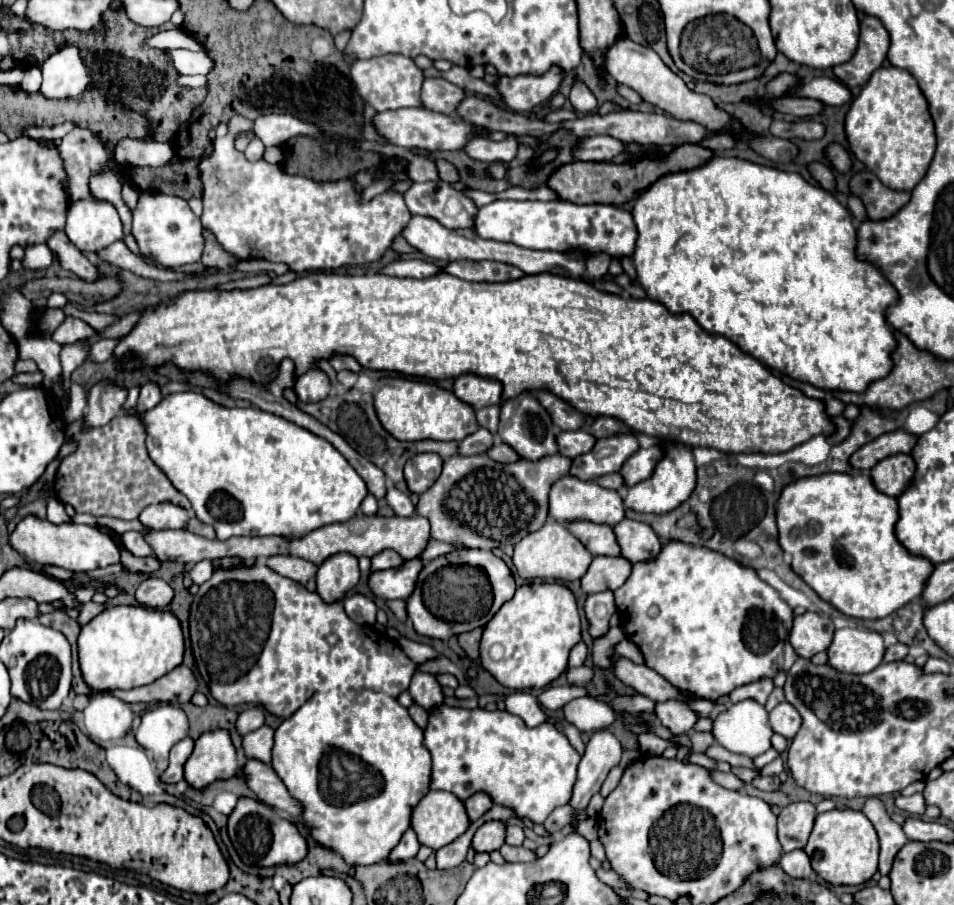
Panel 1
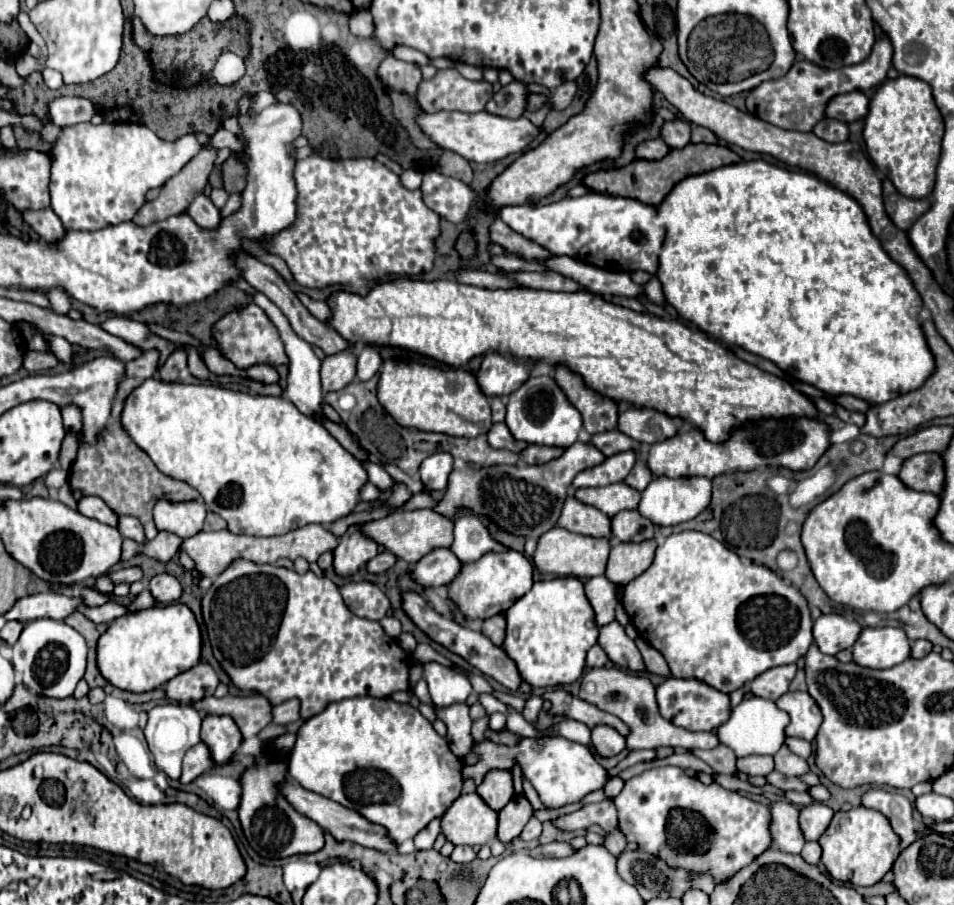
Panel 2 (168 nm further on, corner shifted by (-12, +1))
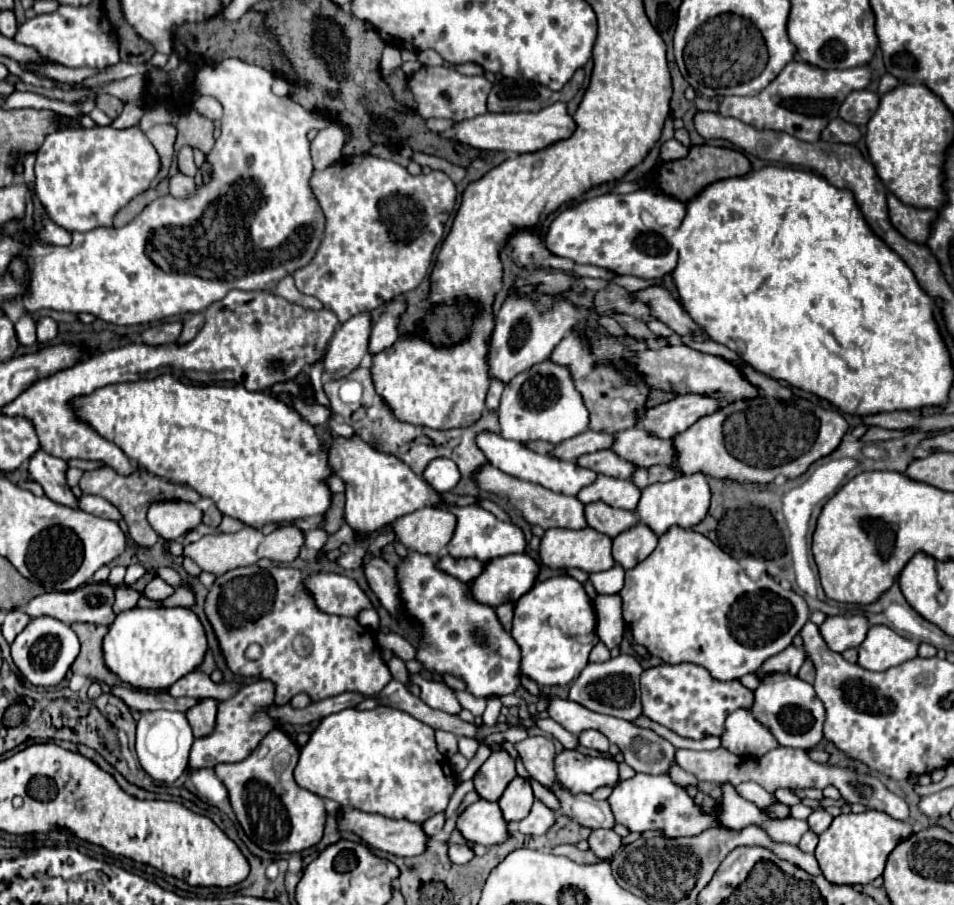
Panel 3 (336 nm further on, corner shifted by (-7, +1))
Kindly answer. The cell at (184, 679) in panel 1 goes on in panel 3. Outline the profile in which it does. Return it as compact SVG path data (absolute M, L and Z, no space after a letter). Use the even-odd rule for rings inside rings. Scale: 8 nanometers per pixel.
M193 670L189 674L185 674L183 678L179 678L171 688L169 694L171 696L193 696L193 698L215 698L219 702L231 698L237 692L237 684L215 684L209 674Z

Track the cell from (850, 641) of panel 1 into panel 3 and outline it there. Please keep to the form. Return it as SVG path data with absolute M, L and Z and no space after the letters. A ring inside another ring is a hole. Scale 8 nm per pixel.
M871 626L865 640L857 648L857 664L865 670L887 670L917 656L917 642L899 636L887 626Z

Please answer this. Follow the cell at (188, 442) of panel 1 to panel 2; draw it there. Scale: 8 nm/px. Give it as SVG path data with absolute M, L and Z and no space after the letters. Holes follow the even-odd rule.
M148 378L144 380L138 388L134 388L130 392L130 396L124 402L122 414L120 414L120 422L124 426L124 432L132 438L132 442L136 442L136 446L140 446L156 464L156 468L166 474L172 476L176 480L184 480L186 484L194 486L202 498L208 510L220 514L226 522L228 522L228 530L232 534L250 534L250 536L278 536L278 534L286 534L290 530L296 530L300 526L306 524L330 524L346 514L350 514L358 502L358 492L360 486L366 484L368 476L364 474L364 468L360 464L358 458L354 458L350 452L346 452L340 442L316 420L300 414L300 410L296 406L292 406L292 402L288 402L286 398L274 398L274 396L252 396L246 392L234 392L228 388L220 388L216 384L180 384L180 382L164 382L160 378Z

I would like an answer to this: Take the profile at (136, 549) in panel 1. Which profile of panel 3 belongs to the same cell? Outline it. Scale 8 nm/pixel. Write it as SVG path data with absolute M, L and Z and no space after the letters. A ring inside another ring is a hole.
M81 496L79 498L79 508L93 514L93 516L105 518L105 520L113 520L113 522L123 520L121 512L111 502L107 502L105 498L99 498L99 496Z

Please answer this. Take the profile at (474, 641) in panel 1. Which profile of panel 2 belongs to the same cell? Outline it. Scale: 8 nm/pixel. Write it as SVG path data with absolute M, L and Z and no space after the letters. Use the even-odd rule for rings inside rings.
M496 614L496 616L488 618L488 620L484 620L482 634L488 636L496 646L502 646L504 636L506 636L506 616L504 614Z

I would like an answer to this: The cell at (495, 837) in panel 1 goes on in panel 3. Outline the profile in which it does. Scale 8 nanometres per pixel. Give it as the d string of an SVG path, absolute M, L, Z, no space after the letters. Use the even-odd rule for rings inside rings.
M517 776L509 782L509 786L505 788L505 792L503 792L503 796L499 798L497 804L503 812L505 822L515 824L515 822L521 822L529 814L529 810L533 806L533 800L535 798L533 798L529 782Z

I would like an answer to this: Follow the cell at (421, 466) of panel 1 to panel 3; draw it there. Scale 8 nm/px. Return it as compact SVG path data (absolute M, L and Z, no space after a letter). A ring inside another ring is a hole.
M435 458L427 464L423 480L437 492L449 492L459 482L459 468L449 458Z

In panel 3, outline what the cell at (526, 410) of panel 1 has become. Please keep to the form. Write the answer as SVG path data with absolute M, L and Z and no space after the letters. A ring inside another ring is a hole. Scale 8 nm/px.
M551 360L535 364L507 382L497 414L503 438L519 442L545 440L551 444L559 444L589 428L587 408L571 382L569 370L565 366L555 366Z

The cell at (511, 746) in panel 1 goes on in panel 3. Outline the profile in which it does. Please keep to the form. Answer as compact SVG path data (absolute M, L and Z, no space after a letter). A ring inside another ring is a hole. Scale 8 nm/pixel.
M563 750L555 756L555 782L569 794L593 794L601 786L619 782L617 762L585 756L577 750Z

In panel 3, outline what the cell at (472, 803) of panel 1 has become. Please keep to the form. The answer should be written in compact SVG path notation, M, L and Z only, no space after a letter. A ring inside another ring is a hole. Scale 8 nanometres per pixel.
M505 750L493 752L473 778L475 792L489 802L497 802L501 794L505 792L507 784L515 776L517 772L515 772L515 762L511 760L511 756Z

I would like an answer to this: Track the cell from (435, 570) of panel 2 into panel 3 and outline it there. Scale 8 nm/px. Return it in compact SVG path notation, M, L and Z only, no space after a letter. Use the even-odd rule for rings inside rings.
M445 554L445 556L437 558L437 568L461 582L471 582L471 578L475 578L475 574L479 574L479 570L483 570L483 564L475 558L453 558L453 556Z

